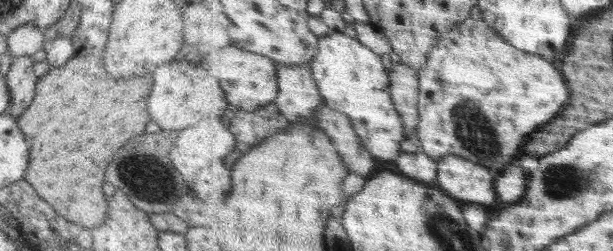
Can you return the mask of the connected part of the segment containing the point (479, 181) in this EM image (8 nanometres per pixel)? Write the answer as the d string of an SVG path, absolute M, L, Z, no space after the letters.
M450 155L439 159L438 186L463 202L494 204L499 197L494 176L486 166L467 158Z

